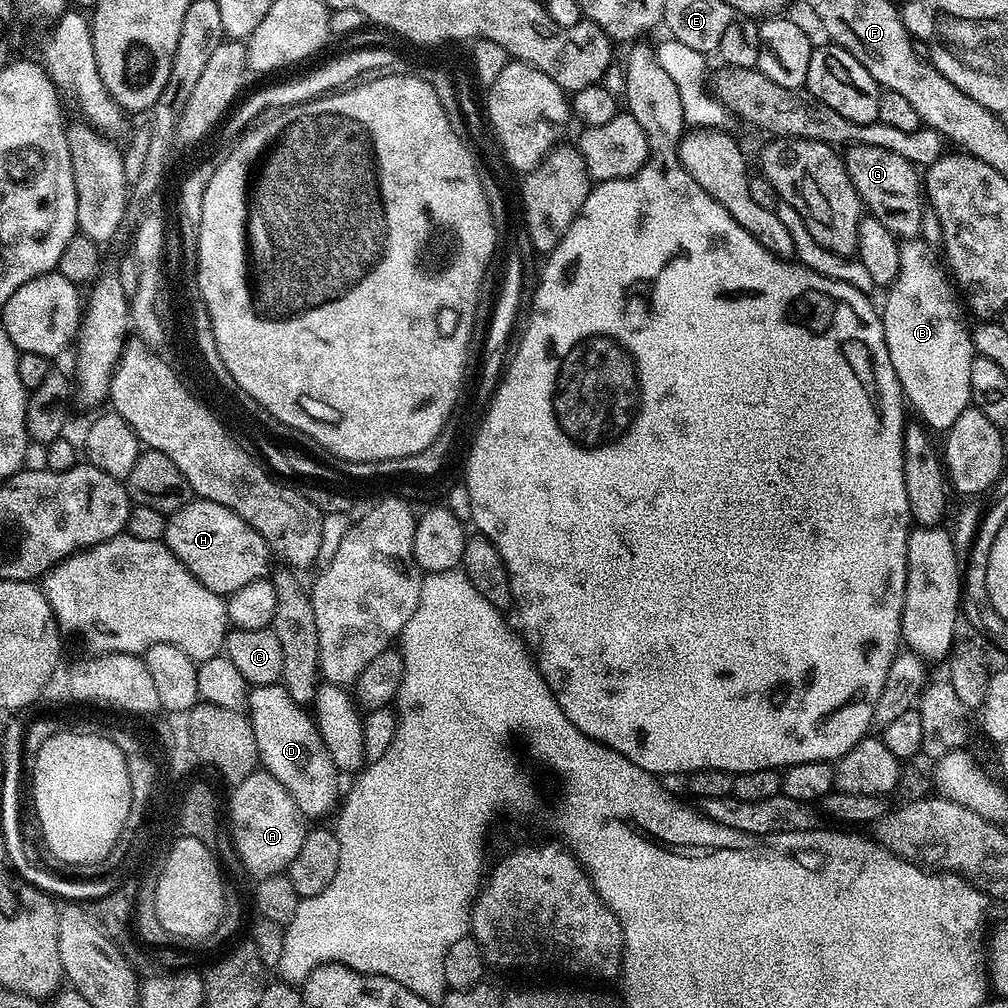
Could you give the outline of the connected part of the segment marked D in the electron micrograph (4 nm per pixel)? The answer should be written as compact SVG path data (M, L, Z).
M283 683L261 684L249 691L246 715L252 722L263 771L282 782L290 798L294 798L300 813L306 818L324 816L327 812L335 813L342 796L341 777L309 709L294 702Z

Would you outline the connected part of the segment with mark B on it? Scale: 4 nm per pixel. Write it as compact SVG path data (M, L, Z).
M923 238L900 240L898 278L887 289L888 301L885 302L884 308L882 304L882 319L890 362L894 366L894 374L898 374L900 387L904 389L905 401L910 405L911 411L913 408L921 416L919 419L929 429L947 430L972 403L970 362L974 355L974 349L969 325L964 325L964 316L960 313L961 301L958 299L957 289L938 252L938 257L936 257L936 252L937 249Z

